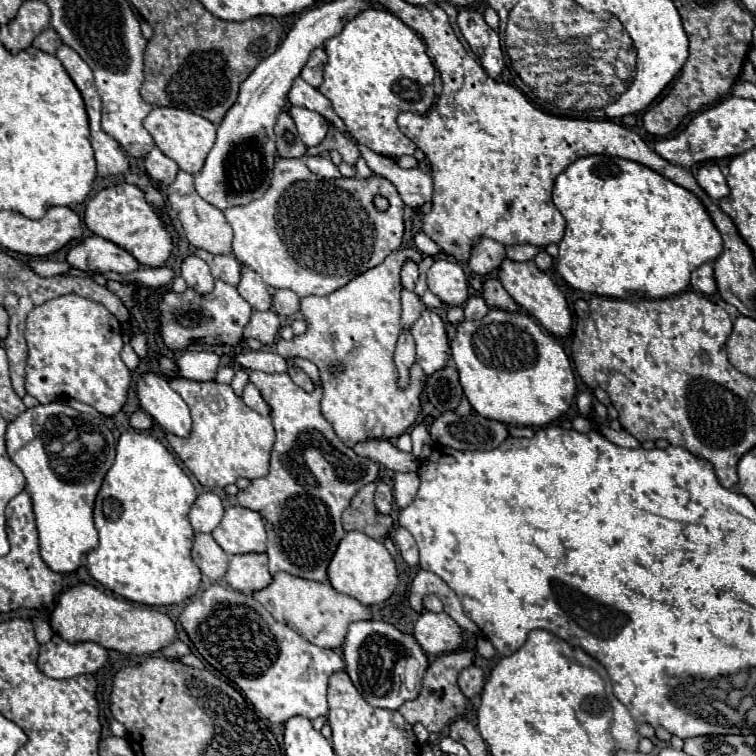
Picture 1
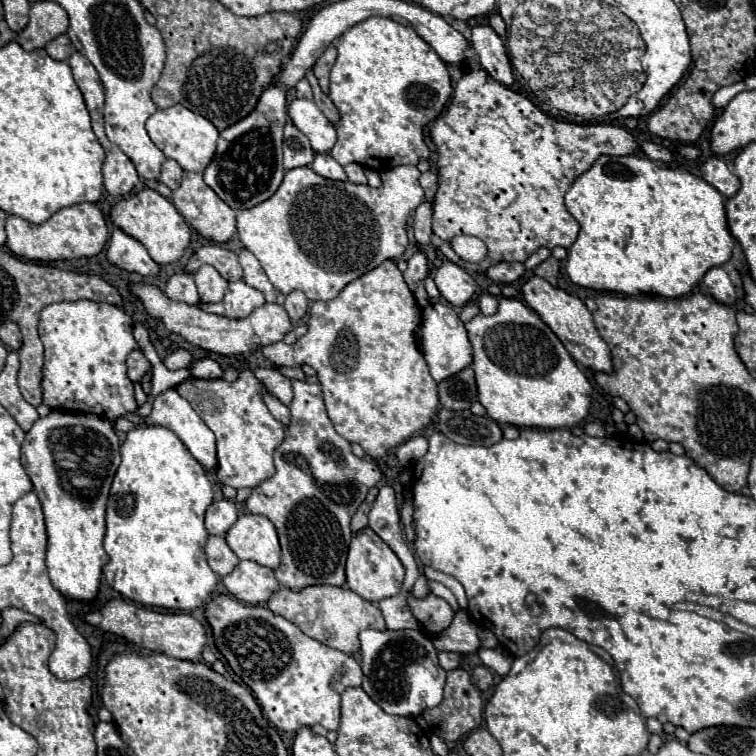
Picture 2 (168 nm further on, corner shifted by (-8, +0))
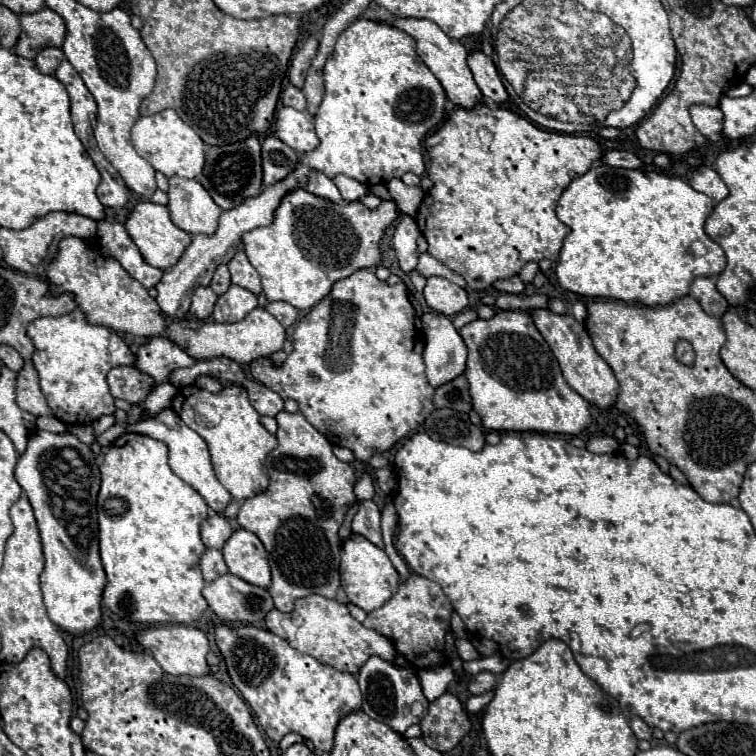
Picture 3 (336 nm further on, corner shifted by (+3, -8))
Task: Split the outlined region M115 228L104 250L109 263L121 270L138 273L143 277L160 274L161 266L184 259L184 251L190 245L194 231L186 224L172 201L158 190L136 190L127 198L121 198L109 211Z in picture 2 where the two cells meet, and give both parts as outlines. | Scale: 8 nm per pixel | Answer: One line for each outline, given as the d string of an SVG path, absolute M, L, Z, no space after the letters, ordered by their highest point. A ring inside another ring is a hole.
M144 188L134 191L127 198L119 199L112 206L109 215L115 226L138 239L146 247L150 257L161 266L184 259L184 251L190 245L192 235L195 237L184 216L177 211L172 201L163 197L158 190Z
M115 226L111 234L104 250L109 263L143 277L155 277L160 274L161 265L150 257L146 247L138 239L127 235L118 226Z

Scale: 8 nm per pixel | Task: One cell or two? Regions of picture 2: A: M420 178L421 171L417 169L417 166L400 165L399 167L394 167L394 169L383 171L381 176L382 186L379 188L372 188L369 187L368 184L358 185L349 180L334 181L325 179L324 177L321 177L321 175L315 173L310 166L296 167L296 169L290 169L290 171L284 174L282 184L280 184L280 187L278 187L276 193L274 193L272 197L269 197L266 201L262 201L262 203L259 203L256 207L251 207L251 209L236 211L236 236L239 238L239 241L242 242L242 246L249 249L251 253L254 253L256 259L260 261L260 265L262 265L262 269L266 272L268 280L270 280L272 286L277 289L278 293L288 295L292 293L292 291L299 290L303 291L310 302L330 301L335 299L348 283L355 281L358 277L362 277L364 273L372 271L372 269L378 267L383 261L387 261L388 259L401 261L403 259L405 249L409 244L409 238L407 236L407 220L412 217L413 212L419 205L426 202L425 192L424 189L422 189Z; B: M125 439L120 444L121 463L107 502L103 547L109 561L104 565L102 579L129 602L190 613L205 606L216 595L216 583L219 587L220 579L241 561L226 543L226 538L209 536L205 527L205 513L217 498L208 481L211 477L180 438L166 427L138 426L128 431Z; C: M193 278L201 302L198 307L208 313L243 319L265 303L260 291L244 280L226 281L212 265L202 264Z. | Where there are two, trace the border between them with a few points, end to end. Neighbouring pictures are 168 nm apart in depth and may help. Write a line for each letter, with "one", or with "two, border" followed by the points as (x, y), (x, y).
A: one
B: two, border (208, 535), (204, 546), (204, 554), (207, 564), (220, 578)
C: two, border (229, 282), (220, 300), (201, 304)

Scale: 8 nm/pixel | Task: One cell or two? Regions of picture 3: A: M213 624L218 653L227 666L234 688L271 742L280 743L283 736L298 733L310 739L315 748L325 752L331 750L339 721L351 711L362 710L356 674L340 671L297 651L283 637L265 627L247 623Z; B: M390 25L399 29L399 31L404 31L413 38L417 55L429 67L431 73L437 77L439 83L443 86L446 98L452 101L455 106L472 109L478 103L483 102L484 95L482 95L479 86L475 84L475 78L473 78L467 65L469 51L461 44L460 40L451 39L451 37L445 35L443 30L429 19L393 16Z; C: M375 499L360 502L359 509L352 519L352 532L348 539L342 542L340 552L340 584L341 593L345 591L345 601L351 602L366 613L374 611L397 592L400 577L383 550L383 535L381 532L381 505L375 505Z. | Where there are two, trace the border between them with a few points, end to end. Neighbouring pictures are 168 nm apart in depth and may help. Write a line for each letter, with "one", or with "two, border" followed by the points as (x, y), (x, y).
A: one
B: one
C: two, border (352, 532), (361, 534), (382, 549)

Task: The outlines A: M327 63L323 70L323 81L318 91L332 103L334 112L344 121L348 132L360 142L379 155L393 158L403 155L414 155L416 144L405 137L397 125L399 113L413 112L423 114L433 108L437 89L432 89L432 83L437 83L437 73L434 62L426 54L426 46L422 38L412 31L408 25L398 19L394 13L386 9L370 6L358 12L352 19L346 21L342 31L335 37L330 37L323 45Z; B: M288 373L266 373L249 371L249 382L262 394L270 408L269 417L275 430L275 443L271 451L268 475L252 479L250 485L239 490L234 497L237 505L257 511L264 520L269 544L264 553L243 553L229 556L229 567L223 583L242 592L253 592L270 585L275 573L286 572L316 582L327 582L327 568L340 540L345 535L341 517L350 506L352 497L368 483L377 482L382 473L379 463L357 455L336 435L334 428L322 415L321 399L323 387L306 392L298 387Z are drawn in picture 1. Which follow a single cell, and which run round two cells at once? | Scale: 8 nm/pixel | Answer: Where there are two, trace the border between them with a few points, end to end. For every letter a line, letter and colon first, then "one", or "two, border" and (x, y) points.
A: one
B: two, border (264, 552), (268, 557), (268, 571), (273, 575)

